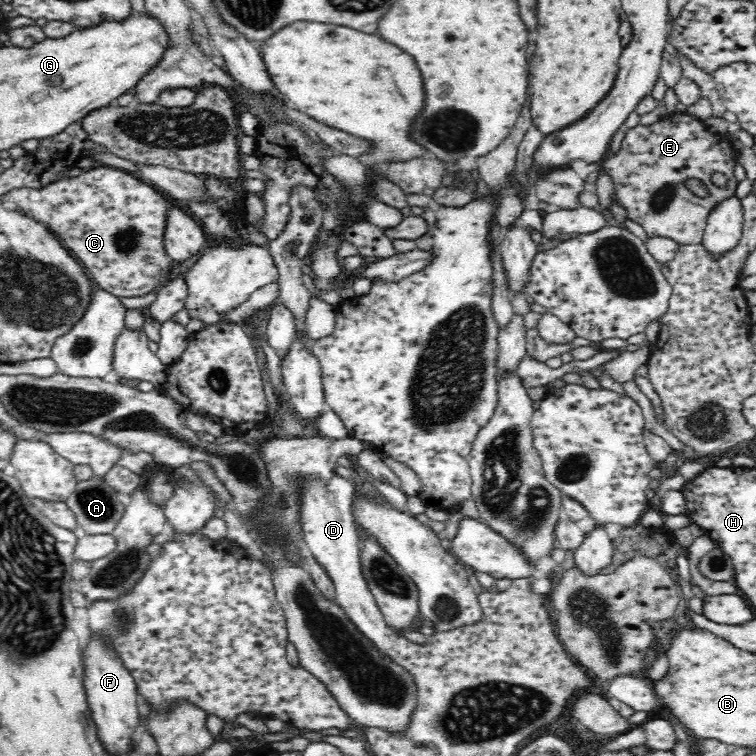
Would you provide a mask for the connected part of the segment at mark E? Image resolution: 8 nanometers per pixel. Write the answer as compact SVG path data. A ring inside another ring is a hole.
M673 113L666 115L653 123L642 124L629 128L624 135L622 144L616 152L608 150L601 161L601 174L609 177L612 182L612 194L610 204L622 206L628 219L639 224L648 237L662 236L678 242L681 246L691 243L701 243L707 224L708 214L717 202L728 195L735 194L739 184L736 179L734 166L737 163L738 152L729 140L727 134L716 134L706 129L703 121L685 113ZM712 174L724 174L726 186L716 186L712 182ZM688 180L700 180L709 193L707 197L696 196L686 182Z

